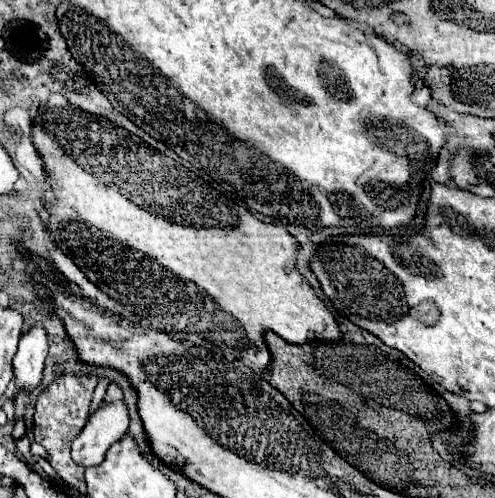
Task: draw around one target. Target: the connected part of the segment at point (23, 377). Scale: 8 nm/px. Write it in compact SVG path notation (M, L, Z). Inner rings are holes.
M33 324L21 334L17 354L13 358L13 372L19 390L33 390L41 384L43 362L47 356L49 336L41 324Z

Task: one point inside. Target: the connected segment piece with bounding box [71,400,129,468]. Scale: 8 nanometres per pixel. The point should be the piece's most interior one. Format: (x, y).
(109, 422)

